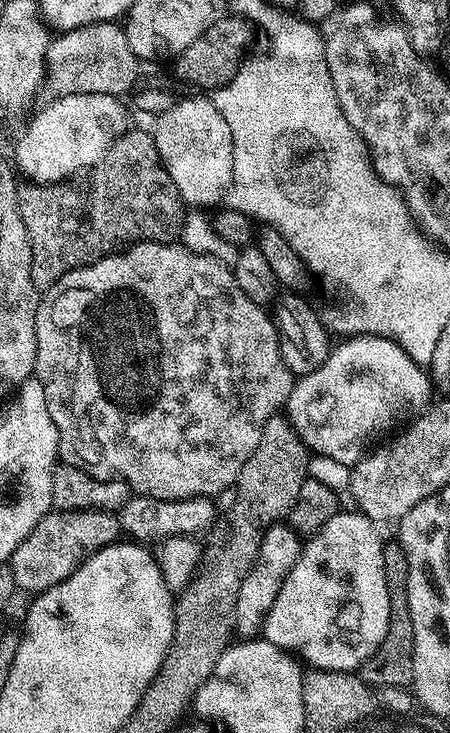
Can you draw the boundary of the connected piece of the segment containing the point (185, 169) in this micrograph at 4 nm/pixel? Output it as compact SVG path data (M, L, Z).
M192 94L189 100L177 99L176 104L158 118L154 135L166 174L170 174L170 182L174 182L181 200L188 206L197 204L211 209L227 197L228 187L232 185L234 138L230 126L226 126L226 118L218 114L211 99L204 97L203 100L200 96L203 95Z

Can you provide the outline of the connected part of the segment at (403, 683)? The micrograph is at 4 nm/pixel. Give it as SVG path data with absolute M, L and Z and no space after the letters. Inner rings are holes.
M389 539L382 550L382 574L386 574L388 597L390 598L390 622L386 626L386 638L378 650L365 664L361 664L358 675L365 684L376 690L386 688L408 688L414 678L414 622L410 618L408 601L408 575L410 566L406 562L406 550L402 550L399 539Z

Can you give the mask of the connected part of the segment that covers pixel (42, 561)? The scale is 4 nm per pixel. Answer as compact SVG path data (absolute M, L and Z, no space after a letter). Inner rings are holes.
M49 510L45 516L26 534L26 538L14 550L10 567L17 589L33 588L33 593L45 592L48 588L58 586L82 562L86 562L98 550L109 548L121 539L120 518L117 513L102 510L78 510L62 512Z

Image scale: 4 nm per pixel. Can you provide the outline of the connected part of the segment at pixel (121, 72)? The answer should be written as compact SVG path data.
M98 22L69 32L60 32L57 37L57 40L55 37L49 43L46 69L46 84L49 89L52 87L53 97L106 94L124 98L124 95L127 97L137 87L136 79L140 76L142 62L134 50L130 50L130 42L119 23Z

